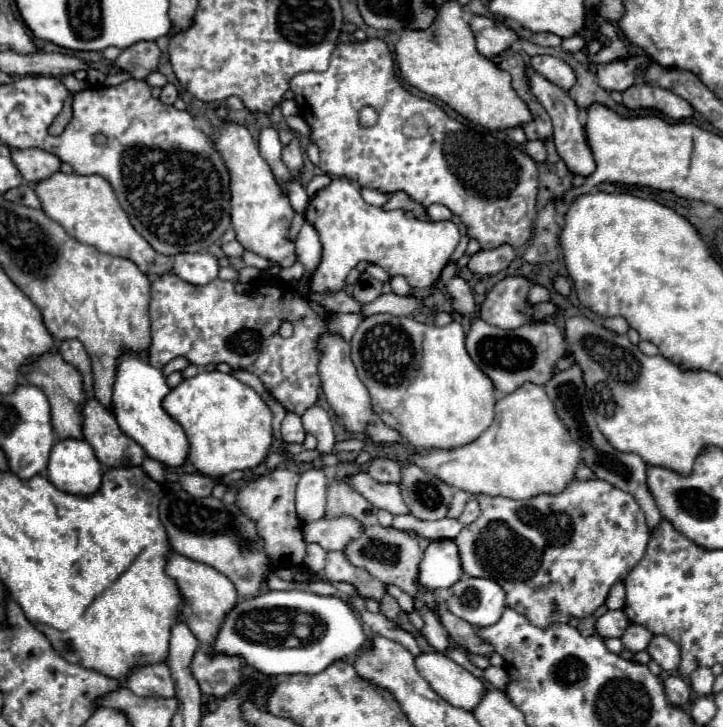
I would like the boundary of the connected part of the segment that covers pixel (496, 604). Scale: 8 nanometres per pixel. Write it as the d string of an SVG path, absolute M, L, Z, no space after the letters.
M463 577L449 587L447 607L471 625L487 627L499 621L505 609L505 591L493 579Z

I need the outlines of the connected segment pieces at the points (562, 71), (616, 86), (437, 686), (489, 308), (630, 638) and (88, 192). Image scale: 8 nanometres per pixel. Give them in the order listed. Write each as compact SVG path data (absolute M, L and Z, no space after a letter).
M537 55L537 57L531 57L531 67L541 77L545 77L547 81L555 83L557 87L565 91L569 91L575 85L575 73L563 59L549 57L549 55Z
M646 55L633 56L625 61L613 61L605 65L597 65L597 83L607 91L625 91L635 83L637 69L645 69L651 65Z
M421 653L415 657L415 665L431 689L455 707L473 711L485 693L485 685L477 677L441 653Z
M507 277L499 281L481 305L481 317L501 329L521 327L525 323L533 323L527 305L527 293L531 289L531 281L523 277Z
M629 625L629 629L625 631L625 635L621 637L625 649L629 649L631 653L639 653L639 651L645 651L647 645L651 643L653 639L653 633L641 625Z
M57 171L57 173L53 173L49 179L43 179L41 183L37 183L37 185L35 185L35 191L37 191L37 197L41 199L41 209L45 211L45 215L49 215L53 221L61 223L61 227L63 227L73 239L77 239L79 243L93 245L93 247L97 247L99 251L109 253L109 255L117 255L117 257L131 259L145 275L163 275L163 273L169 273L169 271L171 271L173 259L167 257L167 255L157 253L157 251L133 229L133 225L129 223L129 217L125 215L125 211L121 209L117 197L115 197L113 187L111 187L109 181L103 179L101 175L77 175L77 173L61 173L61 171Z

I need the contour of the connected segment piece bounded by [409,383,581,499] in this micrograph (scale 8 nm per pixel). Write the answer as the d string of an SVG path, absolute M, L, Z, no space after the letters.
M523 383L517 391L497 399L495 403L495 421L485 429L473 443L455 447L455 449L415 449L409 457L409 463L429 471L429 475L441 479L443 483L467 491L471 495L501 495L509 499L529 499L539 493L559 493L571 479L575 479L575 469L581 463L579 445L571 441L569 431L555 413L551 399L545 395L545 389L535 383Z

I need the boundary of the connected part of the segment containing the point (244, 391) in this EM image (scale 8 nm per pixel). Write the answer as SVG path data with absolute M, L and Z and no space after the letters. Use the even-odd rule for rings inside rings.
M201 371L199 375L191 379L183 379L179 387L171 389L169 395L163 399L163 409L183 427L187 441L189 441L189 455L187 461L193 463L193 467L207 477L223 477L235 469L245 471L253 469L259 463L265 461L269 455L269 447L273 441L273 429L271 429L271 411L265 405L265 401L245 383L235 379L233 375L221 373L221 371Z

